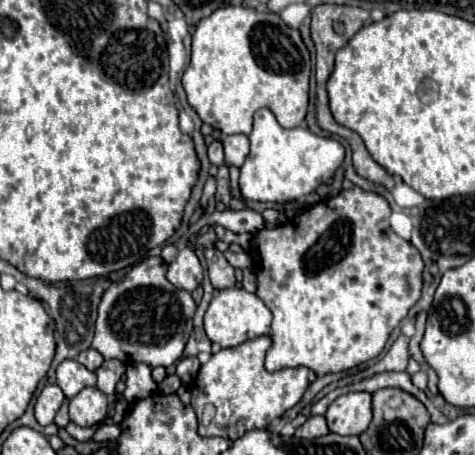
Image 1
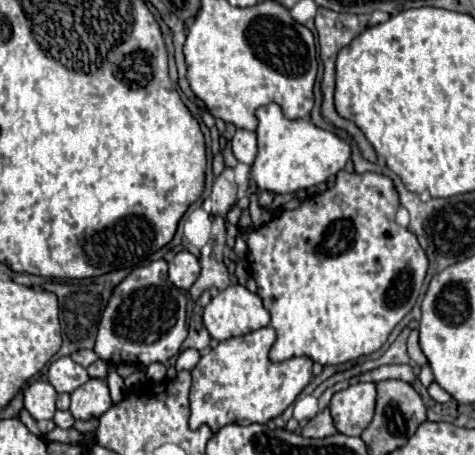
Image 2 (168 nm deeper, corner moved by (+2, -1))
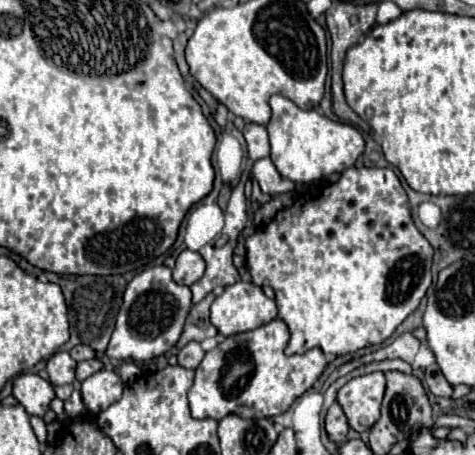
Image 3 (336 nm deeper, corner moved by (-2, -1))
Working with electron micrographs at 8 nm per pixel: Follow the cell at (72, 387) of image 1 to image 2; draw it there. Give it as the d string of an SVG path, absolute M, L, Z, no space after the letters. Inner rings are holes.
M62 356L62 358L54 360L48 368L48 382L60 394L62 392L72 394L78 386L86 384L86 380L90 380L86 368L82 368L80 364L74 364L74 360L70 360L70 356Z

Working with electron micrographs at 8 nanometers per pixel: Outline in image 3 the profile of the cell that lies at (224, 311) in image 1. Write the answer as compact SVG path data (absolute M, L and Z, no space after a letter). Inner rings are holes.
M240 280L214 300L210 320L220 334L232 336L272 322L276 314L276 302L266 298L260 286Z

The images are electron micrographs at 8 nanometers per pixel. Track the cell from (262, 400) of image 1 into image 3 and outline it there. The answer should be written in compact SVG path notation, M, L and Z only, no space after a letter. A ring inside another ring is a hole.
M276 318L256 330L228 336L214 350L206 352L204 360L196 368L194 386L188 392L192 416L194 418L214 418L214 420L222 420L228 414L238 414L242 418L258 418L258 416L270 418L270 416L278 416L278 414L286 412L296 398L300 398L306 390L312 388L312 384L322 376L322 372L326 368L326 358L320 348L308 350L304 356L286 356L284 348L288 344L288 338L290 338L290 332L288 332L286 322Z

